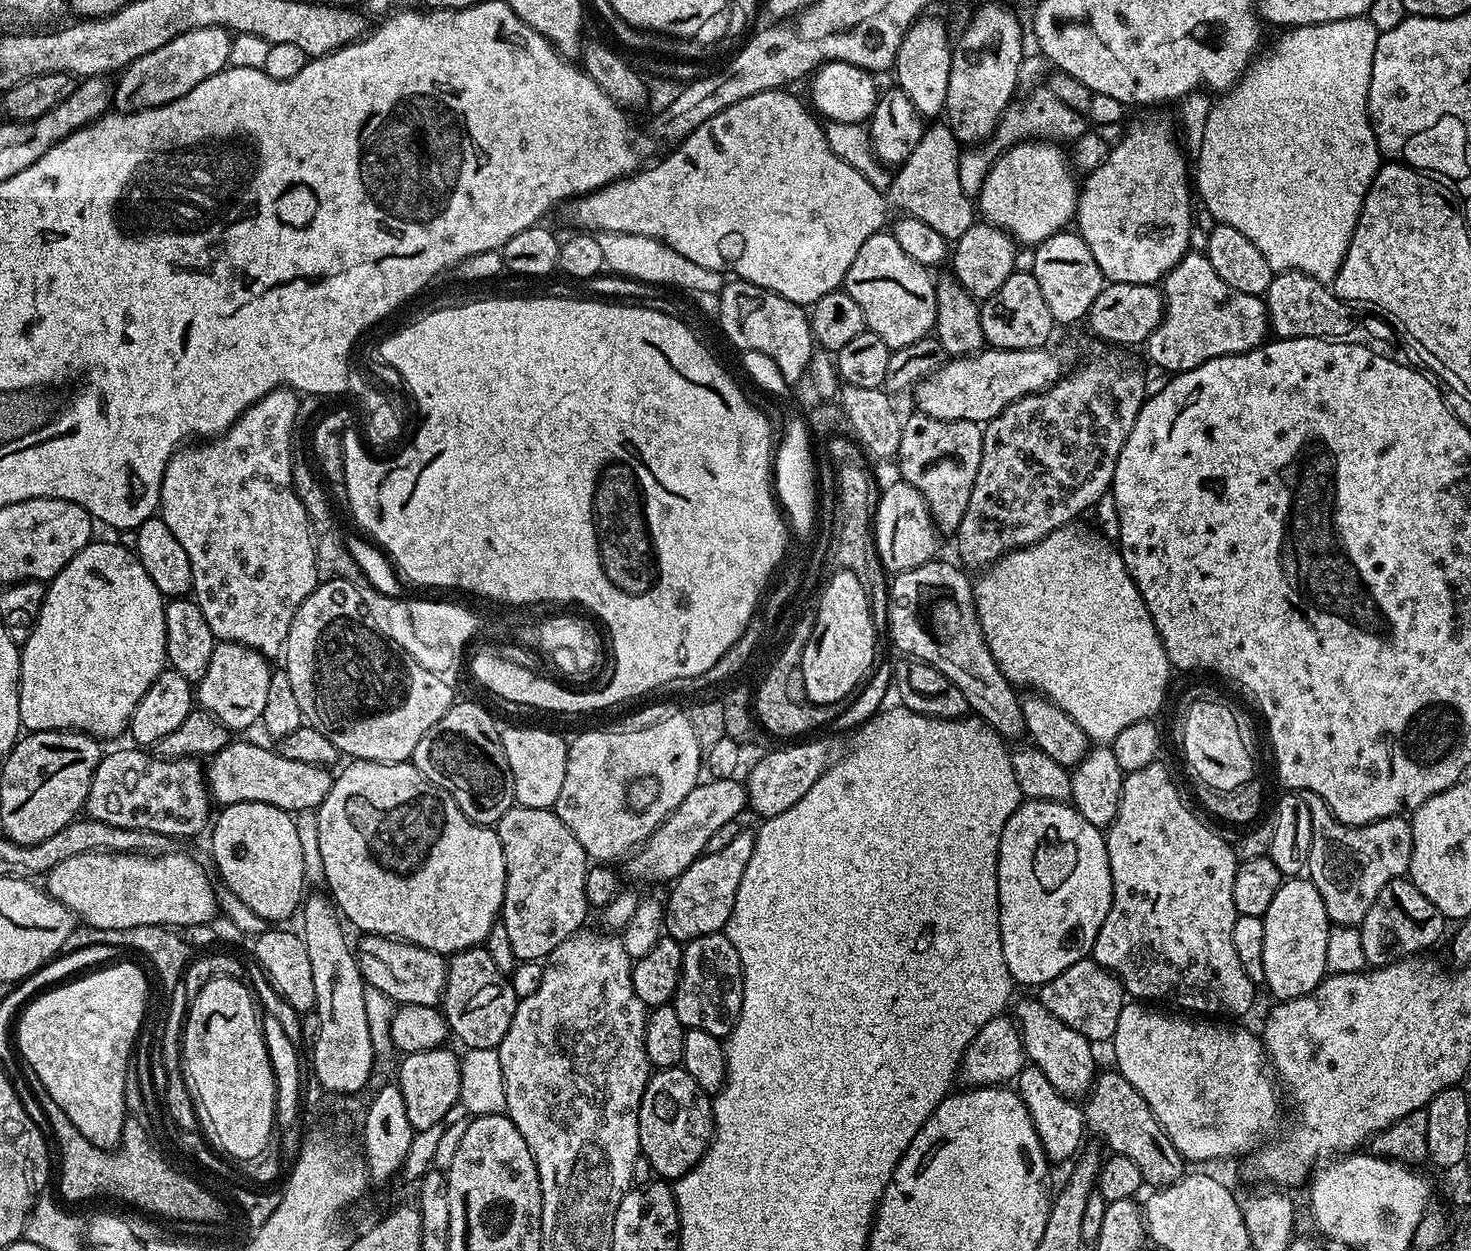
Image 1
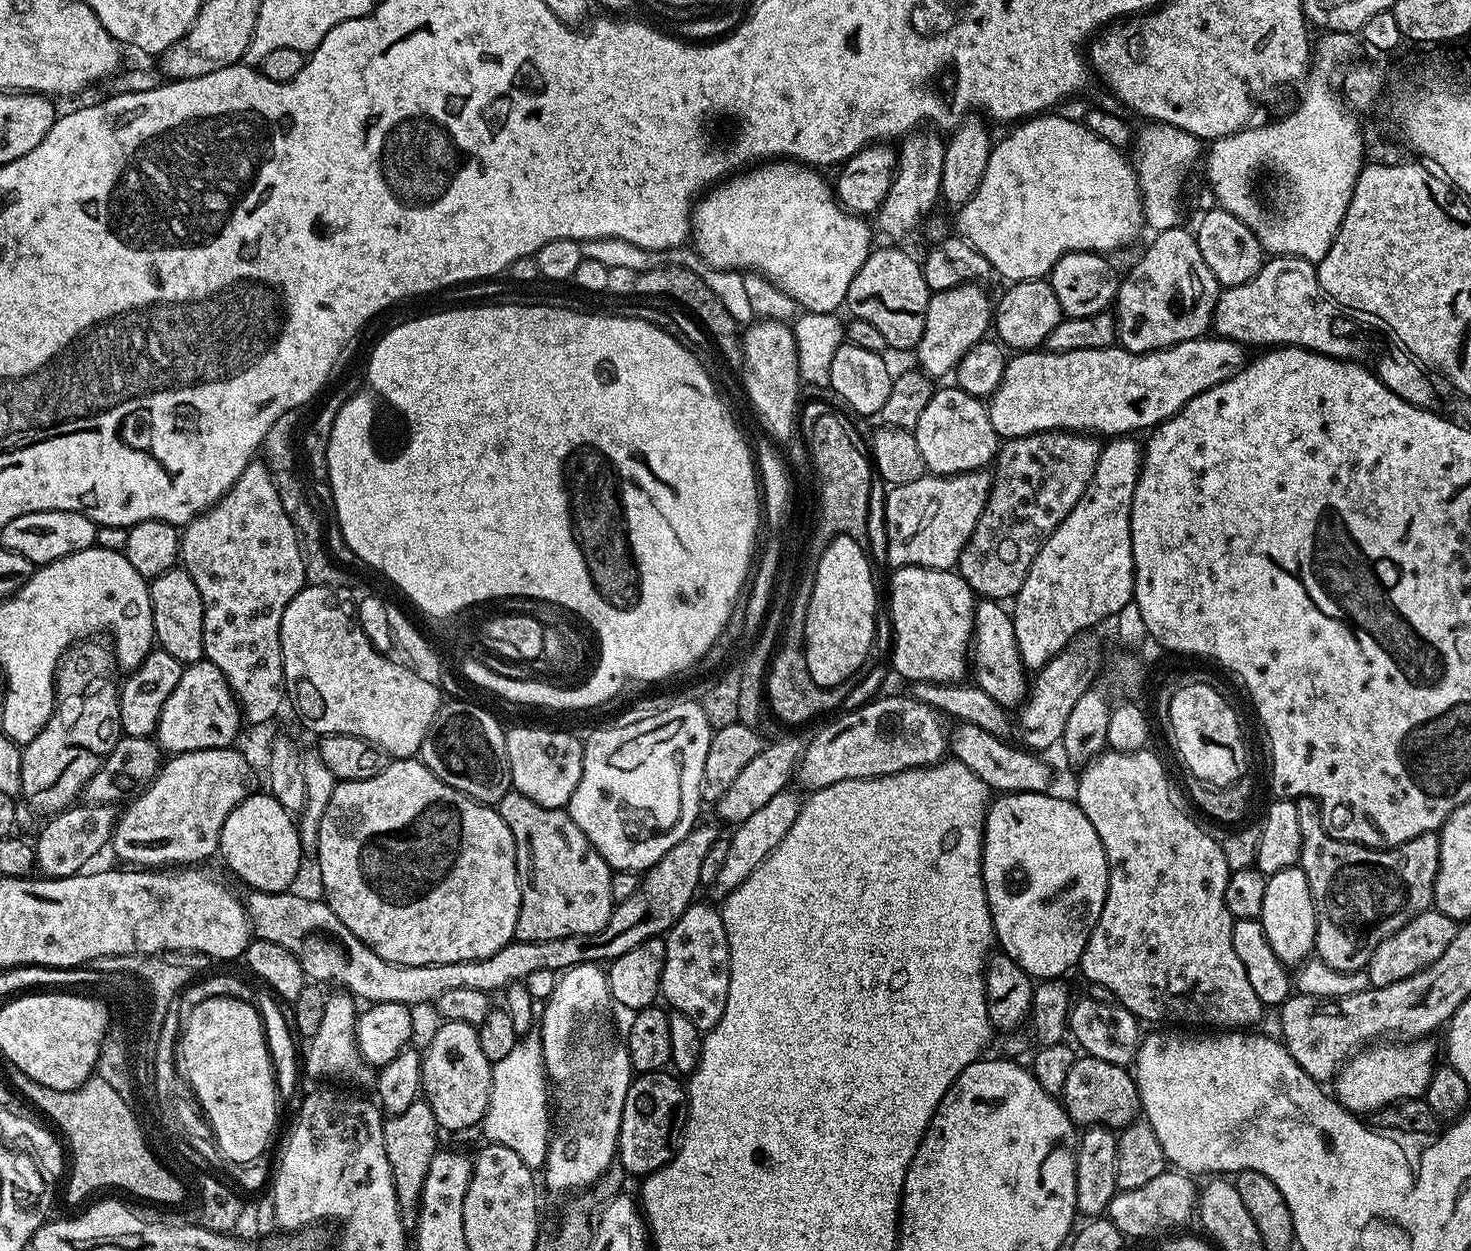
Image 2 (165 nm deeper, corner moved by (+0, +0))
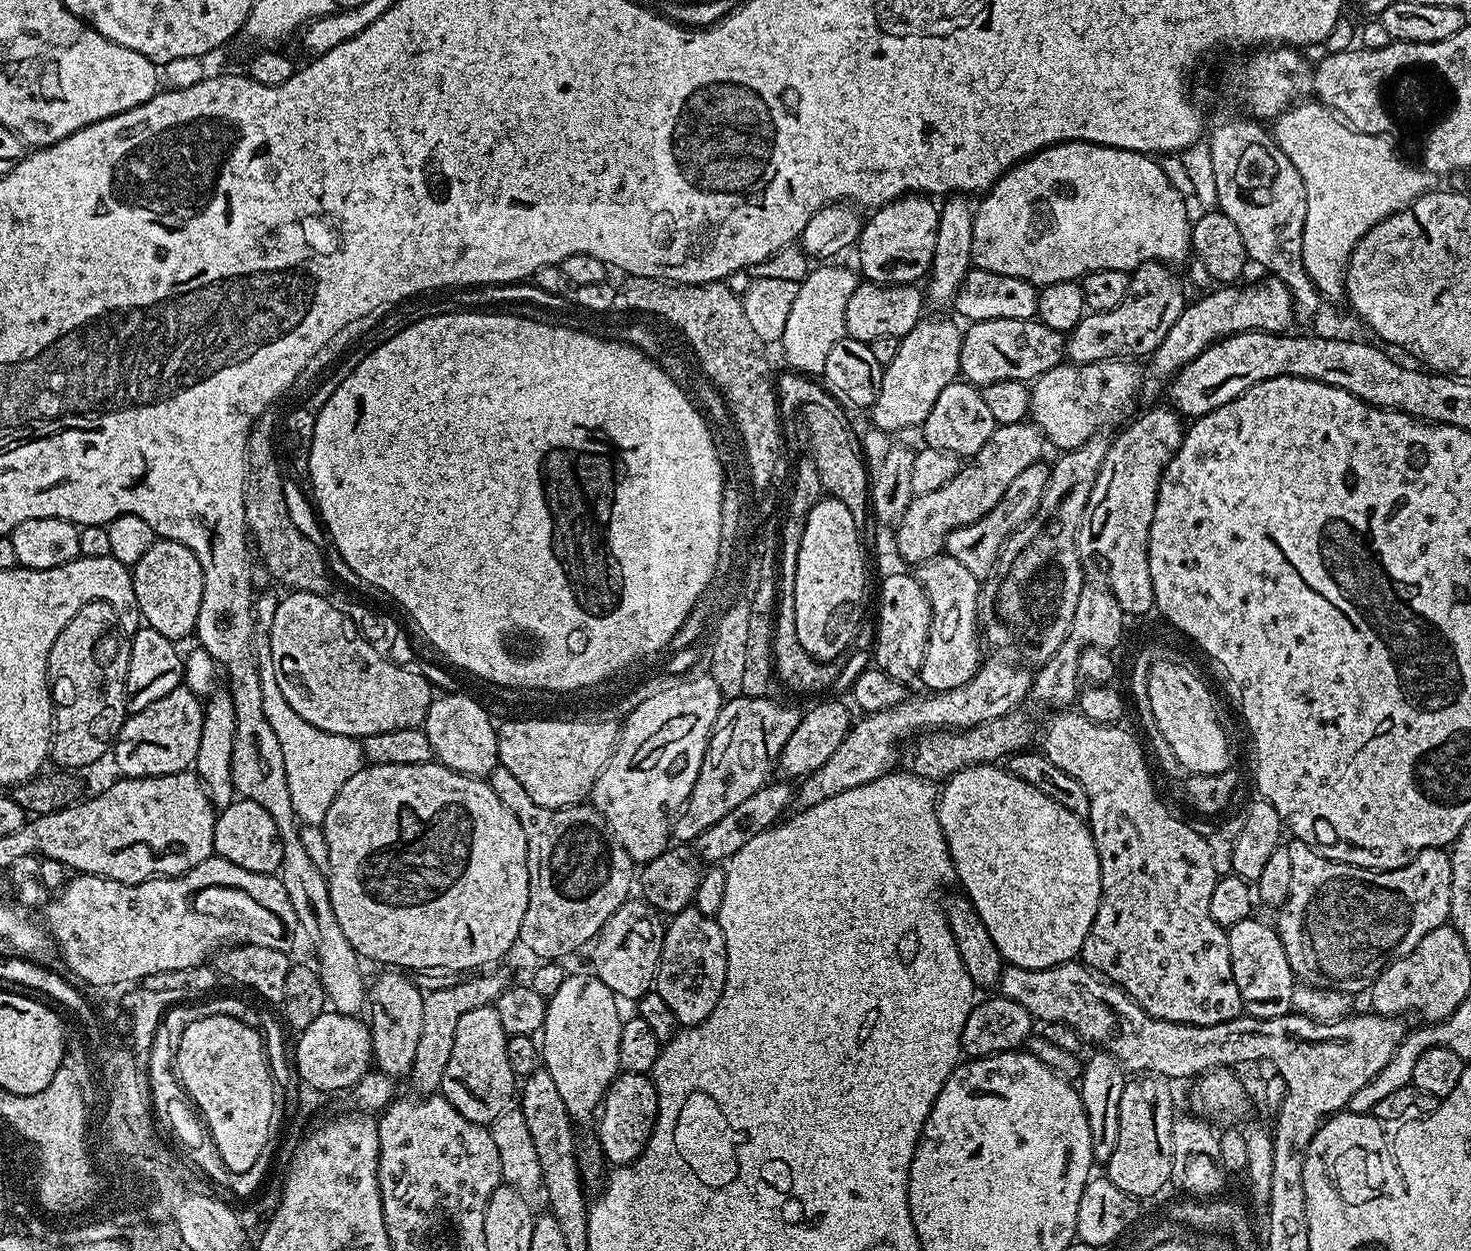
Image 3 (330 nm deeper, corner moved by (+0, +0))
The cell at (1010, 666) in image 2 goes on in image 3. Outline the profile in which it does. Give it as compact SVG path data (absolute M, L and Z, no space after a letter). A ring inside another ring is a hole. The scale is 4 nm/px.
M947 554L935 556L934 559L920 564L915 569L914 575L924 587L924 593L928 595L928 601L932 607L932 629L928 635L926 654L922 658L918 679L928 687L925 689L929 693L949 692L958 686L966 686L966 682L970 682L970 678L974 678L974 674L982 666L980 640L976 637L976 616L978 620L976 600L978 604L982 596L981 581L974 574L970 574L970 570L966 570L966 566L958 562L958 558Z

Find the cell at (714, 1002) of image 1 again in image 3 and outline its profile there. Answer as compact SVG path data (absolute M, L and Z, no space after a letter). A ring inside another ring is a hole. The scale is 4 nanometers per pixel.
M689 906L682 909L681 912L675 913L667 921L654 990L658 994L662 994L666 1006L670 1006L670 1010L674 1010L677 1025L701 1024L702 1021L710 1018L710 1014L714 1010L714 1006L718 1006L718 998L722 998L722 990L726 986L727 965L726 942L717 917L707 916L694 906Z

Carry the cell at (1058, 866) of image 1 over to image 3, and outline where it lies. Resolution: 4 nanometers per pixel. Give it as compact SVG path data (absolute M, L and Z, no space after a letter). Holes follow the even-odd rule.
M995 763L975 764L948 777L943 787L939 789L936 813L942 826L942 834L948 843L956 880L964 887L961 888L963 895L967 896L968 901L978 910L982 922L986 922L986 930L990 930L990 938L994 938L994 946L998 946L1005 961L1008 964L1017 964L1019 968L1049 968L1065 964L1068 960L1076 960L1083 953L1086 934L1094 922L1094 914L1098 914L1100 901L1098 850L1094 846L1092 830L1087 823L1079 820L1070 810L1066 810L1066 806L1058 806L1054 798L1046 798L1042 790L1034 790L1030 782L1022 782L1022 778L1009 772L1007 767L997 766Z

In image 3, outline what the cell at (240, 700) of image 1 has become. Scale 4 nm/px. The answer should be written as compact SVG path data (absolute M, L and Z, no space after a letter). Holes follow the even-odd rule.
M183 686L170 690L158 702L150 702L146 710L131 713L114 738L117 773L124 778L146 778L189 771L196 762L203 721L201 697Z

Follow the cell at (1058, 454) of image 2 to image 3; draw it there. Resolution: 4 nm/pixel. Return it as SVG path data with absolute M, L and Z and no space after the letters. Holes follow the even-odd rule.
M1044 462L1026 466L1026 470L1022 470L1022 474L1018 474L1018 478L1014 478L1014 482L1010 482L1006 494L1002 494L998 506L994 506L994 510L990 510L990 514L978 518L978 522L974 522L970 526L950 533L944 543L944 552L958 558L958 562L962 562L962 566L966 566L966 570L970 570L970 574L974 574L978 578L991 577L1004 543L1038 510L1038 502L1042 502L1042 494L1046 490L1049 471L1049 465Z

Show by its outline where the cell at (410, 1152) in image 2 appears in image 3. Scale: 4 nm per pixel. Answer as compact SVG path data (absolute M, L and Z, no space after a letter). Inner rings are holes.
M492 970L457 979L454 986L446 986L425 995L422 1006L422 1035L418 1037L418 1047L410 1073L412 1088L416 1091L413 1093L426 1097L440 1092L442 1074L446 1074L446 1062L450 1062L450 1053L454 1051L454 1030L458 1030L458 1021L465 1014L470 1014L470 1010L495 1005L496 999L510 987L510 979L508 980L506 973L488 971Z

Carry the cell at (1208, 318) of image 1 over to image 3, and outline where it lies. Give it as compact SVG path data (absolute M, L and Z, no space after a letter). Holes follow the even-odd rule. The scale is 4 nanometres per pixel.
M1144 264L1128 277L1126 298L1114 310L1086 314L1066 336L1066 356L1071 363L1089 364L1099 360L1147 357L1159 344L1186 303L1184 284L1169 265Z

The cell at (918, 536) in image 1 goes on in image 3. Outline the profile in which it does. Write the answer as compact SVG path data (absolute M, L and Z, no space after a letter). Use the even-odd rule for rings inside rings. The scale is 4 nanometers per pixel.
M1027 419L1013 424L999 425L994 434L970 459L961 467L957 476L950 478L946 486L933 490L930 494L913 496L912 501L906 506L899 523L895 525L896 544L894 550L907 562L907 565L918 566L944 552L946 538L954 530L970 526L978 522L1006 494L1010 482L1026 470L1026 466L1041 463L1040 456L1046 449L1043 432L1036 424Z

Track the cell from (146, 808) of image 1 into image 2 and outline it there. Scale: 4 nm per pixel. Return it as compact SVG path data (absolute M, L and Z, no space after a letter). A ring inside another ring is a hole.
M87 802L77 803L62 812L55 813L49 819L52 821L41 830L40 837L34 840L35 871L41 877L57 880L63 876L77 875L81 870L87 869L91 865L88 863L91 862L92 856L98 855L103 848L105 851L109 847L117 819L118 812L115 807Z

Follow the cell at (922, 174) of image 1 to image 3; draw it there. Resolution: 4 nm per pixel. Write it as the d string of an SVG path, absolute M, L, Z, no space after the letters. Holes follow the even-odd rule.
M1071 140L1061 144L1051 144L1041 152L1027 156L1020 164L1015 164L1008 172L998 178L994 187L983 193L981 204L974 208L974 242L970 242L970 254L972 263L982 270L990 270L994 274L1002 274L1010 278L1022 278L1026 282L1037 286L1053 284L1054 282L1066 282L1067 280L1079 281L1098 270L1118 270L1131 273L1144 264L1159 262L1169 266L1177 266L1190 256L1192 246L1193 221L1188 220L1189 201L1174 186L1170 186L1170 178L1160 169L1160 160L1151 155L1135 152L1134 150L1122 150L1111 148L1101 144L1091 144L1081 140Z

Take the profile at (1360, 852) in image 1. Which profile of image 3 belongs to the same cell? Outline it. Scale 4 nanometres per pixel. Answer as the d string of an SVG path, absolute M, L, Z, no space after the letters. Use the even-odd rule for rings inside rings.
M1295 838L1289 839L1286 847L1290 850L1290 894L1279 905L1274 927L1297 981L1349 994L1371 989L1387 964L1410 954L1430 930L1449 923L1452 857L1444 848L1424 848L1406 866L1377 872L1334 862Z

